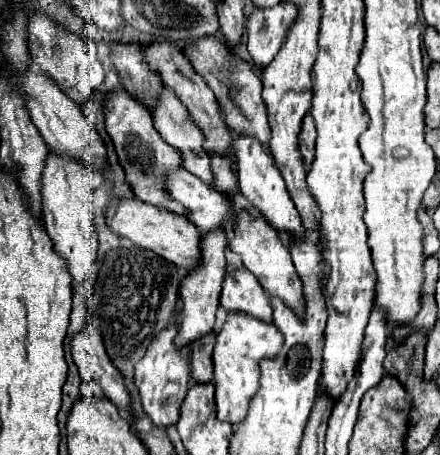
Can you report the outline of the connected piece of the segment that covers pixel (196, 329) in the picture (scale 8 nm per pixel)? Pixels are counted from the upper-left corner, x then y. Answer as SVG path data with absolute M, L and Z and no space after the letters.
M222 230L204 234L202 240L202 264L194 270L194 274L188 274L180 286L180 298L182 298L182 310L176 316L178 322L178 338L176 344L184 346L196 338L202 338L214 328L214 314L218 308L220 300L220 290L222 290L222 280L226 274L226 260L224 260L224 250L226 250L226 234Z

